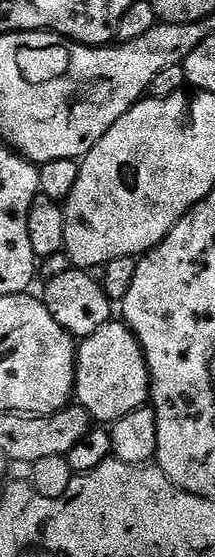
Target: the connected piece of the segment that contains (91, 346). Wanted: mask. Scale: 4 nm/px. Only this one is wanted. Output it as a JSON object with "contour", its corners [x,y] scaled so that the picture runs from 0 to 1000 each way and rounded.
{"contour":[[[516,575],[479,589],[460,589],[460,596],[372,609],[358,621],[358,673],[349,675],[340,704],[353,727],[381,729],[395,741],[451,761],[535,759],[591,740],[628,740],[698,720],[693,655],[647,610],[577,576]]]}

